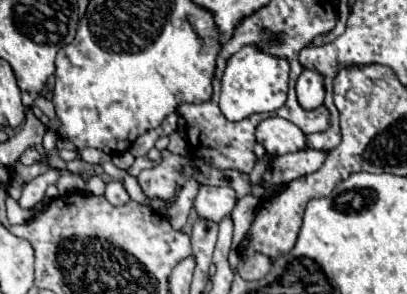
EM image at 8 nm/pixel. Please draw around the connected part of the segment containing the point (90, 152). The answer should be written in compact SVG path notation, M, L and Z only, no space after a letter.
M81 149L79 153L83 155L83 161L87 163L105 163L107 159L111 159L107 153L101 153L99 149Z

